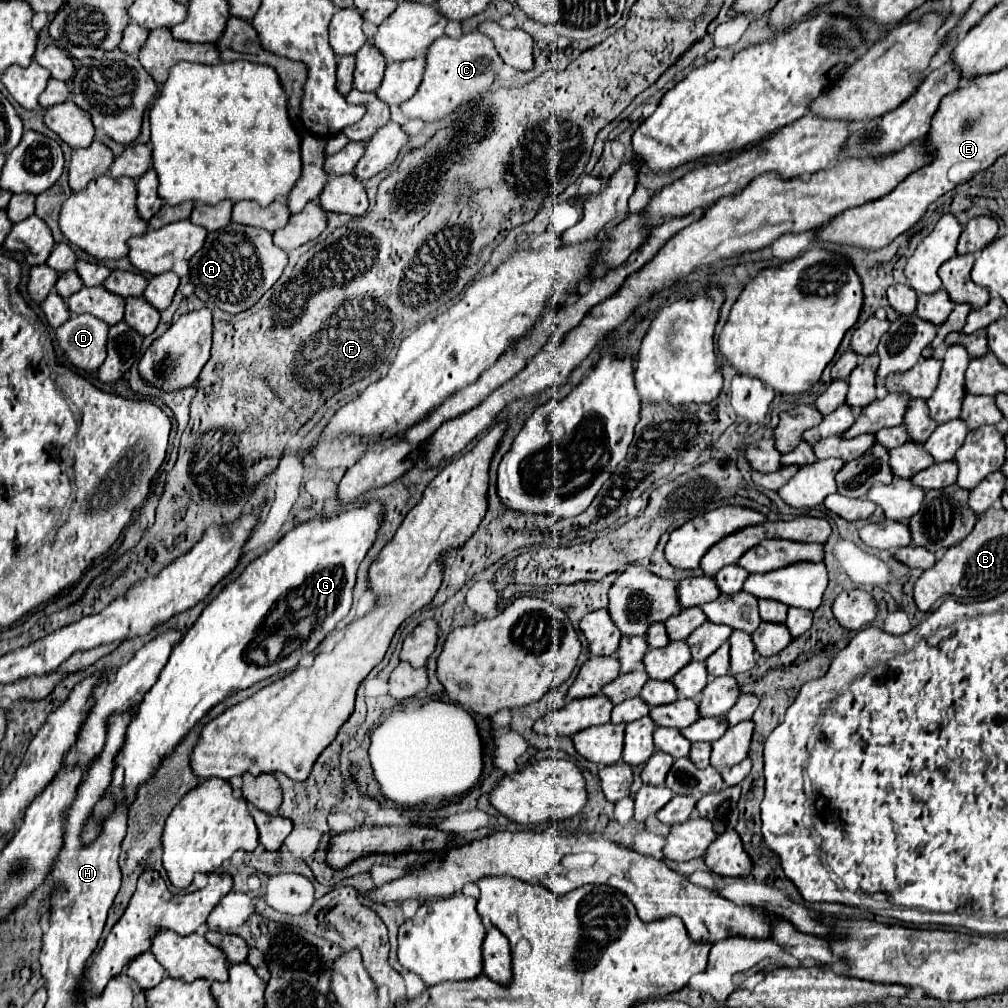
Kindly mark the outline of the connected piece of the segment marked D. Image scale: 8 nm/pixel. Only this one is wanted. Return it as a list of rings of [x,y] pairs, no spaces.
[[[70,316],[56,330],[60,348],[64,350],[68,364],[76,370],[96,372],[106,358],[108,328],[110,326],[104,324],[104,320],[96,320],[96,316]]]

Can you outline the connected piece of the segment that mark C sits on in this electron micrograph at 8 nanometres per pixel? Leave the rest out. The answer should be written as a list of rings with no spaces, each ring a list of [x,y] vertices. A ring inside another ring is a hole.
[[[478,30],[462,34],[460,38],[442,36],[428,48],[422,84],[408,102],[400,104],[400,110],[408,118],[420,118],[424,122],[442,120],[458,110],[462,104],[476,100],[480,94],[484,94],[494,82],[502,64],[504,62],[500,60],[500,54],[496,54],[492,40],[488,40],[488,36]]]

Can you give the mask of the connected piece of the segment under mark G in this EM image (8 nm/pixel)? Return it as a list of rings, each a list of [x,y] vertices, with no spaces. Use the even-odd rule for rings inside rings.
[[[370,502],[360,508],[344,510],[334,518],[310,520],[292,528],[282,540],[278,540],[278,544],[274,544],[274,548],[252,560],[234,582],[224,586],[220,594],[210,600],[200,618],[174,646],[170,660],[162,668],[156,684],[148,690],[148,694],[144,694],[144,700],[138,704],[132,722],[126,728],[124,744],[114,758],[110,786],[106,788],[100,802],[96,802],[92,814],[88,816],[88,822],[84,822],[80,834],[80,840],[84,844],[96,840],[96,836],[102,832],[104,818],[108,818],[110,812],[114,812],[118,806],[130,806],[136,800],[140,784],[148,782],[154,776],[164,758],[174,752],[174,748],[198,724],[198,720],[214,708],[214,704],[222,702],[226,696],[236,694],[238,690],[250,688],[252,684],[270,678],[272,674],[292,670],[298,666],[306,650],[312,652],[324,640],[324,636],[336,628],[336,624],[350,612],[356,570],[370,550],[380,528],[380,508],[382,506],[378,502]]]

